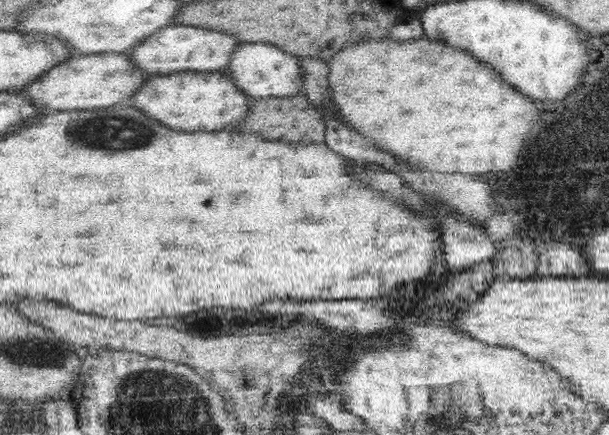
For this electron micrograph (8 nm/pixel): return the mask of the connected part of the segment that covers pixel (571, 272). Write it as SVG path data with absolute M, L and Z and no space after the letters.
M552 241L536 248L539 256L539 274L543 277L593 276L587 257L571 244Z

